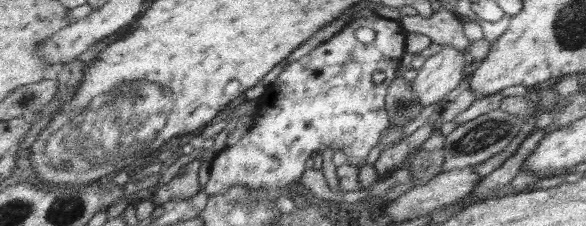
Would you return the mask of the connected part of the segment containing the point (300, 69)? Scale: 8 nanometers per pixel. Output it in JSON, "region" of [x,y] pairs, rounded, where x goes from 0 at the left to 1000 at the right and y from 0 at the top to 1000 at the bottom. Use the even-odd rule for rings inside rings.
{"region":[[[628,75],[628,80],[609,80],[599,102],[592,106],[577,146],[570,150],[561,177],[544,195],[534,226],[527,230],[520,248],[503,265],[491,283],[483,314],[471,341],[471,354],[464,363],[454,394],[454,420],[449,425],[437,473],[437,496],[432,504],[432,544],[420,593],[406,624],[401,642],[392,655],[384,655],[375,668],[367,699],[360,712],[358,779],[357,801],[348,827],[348,845],[360,867],[381,867],[386,863],[401,819],[418,819],[425,827],[427,845],[437,845],[437,836],[451,836],[464,858],[478,858],[486,850],[497,823],[505,819],[517,783],[520,752],[529,739],[529,712],[532,695],[553,659],[561,655],[568,668],[584,668],[589,690],[592,690],[594,730],[602,730],[606,743],[613,748],[619,730],[626,726],[626,695],[630,699],[630,677],[637,650],[647,650],[645,637],[652,628],[655,580],[666,558],[666,527],[660,522],[660,500],[657,491],[659,473],[659,429],[657,394],[660,376],[667,367],[672,345],[671,323],[684,243],[688,243],[688,181],[693,164],[688,164],[688,124],[681,111],[676,88],[667,88],[662,80],[650,75]],[[613,119],[630,119],[640,137],[640,173],[633,190],[616,190],[609,164],[606,164],[606,137]],[[637,314],[652,314],[655,323],[654,358],[648,372],[637,367]]]}

